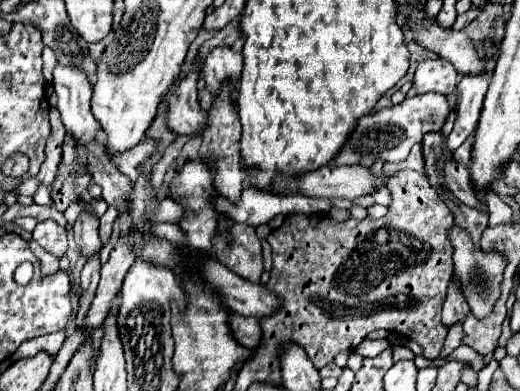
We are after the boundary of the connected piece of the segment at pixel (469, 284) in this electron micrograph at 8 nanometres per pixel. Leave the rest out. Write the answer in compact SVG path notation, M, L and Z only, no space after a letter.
M454 227L454 231L450 231L450 239L454 245L454 275L460 279L462 289L464 289L464 297L468 299L468 305L472 309L472 313L482 319L490 313L494 301L500 295L500 281L502 281L502 271L504 271L504 257L498 253L484 253L474 249L470 235L458 227Z

